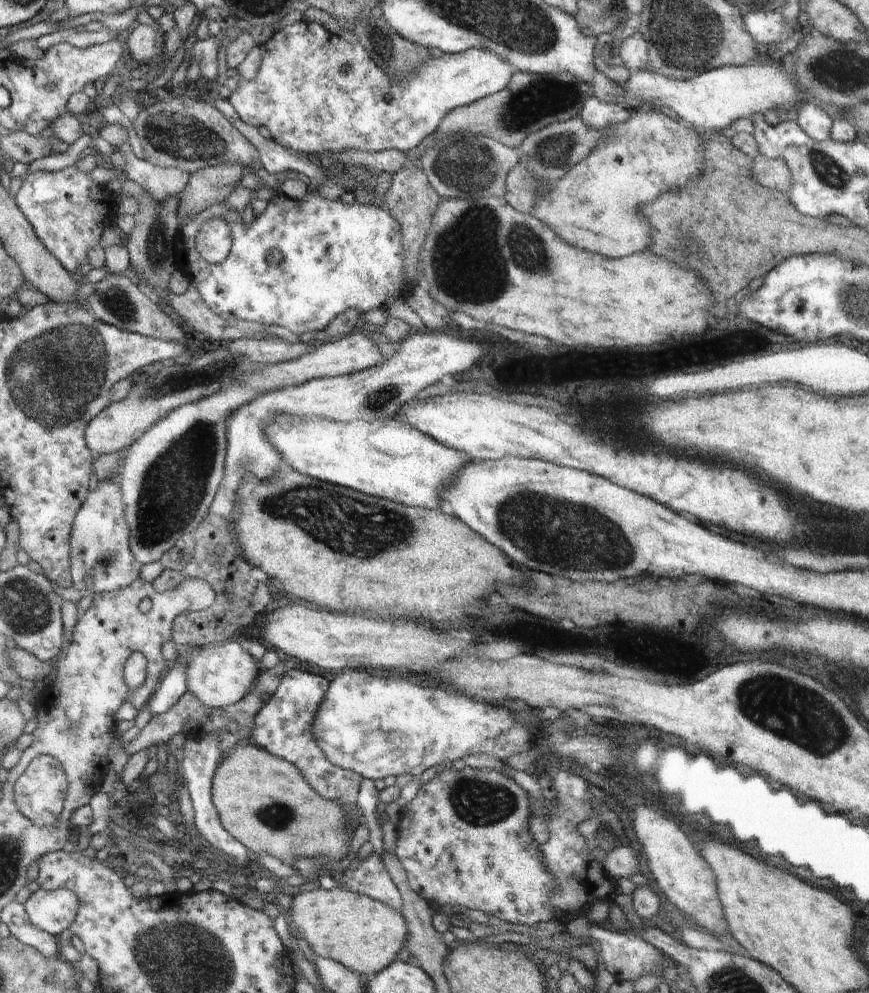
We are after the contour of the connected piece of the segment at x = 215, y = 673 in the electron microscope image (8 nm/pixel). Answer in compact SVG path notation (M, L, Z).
M238 639L227 643L192 645L192 658L188 660L186 672L187 692L208 707L231 706L247 697L248 688L256 680L256 662L238 644Z

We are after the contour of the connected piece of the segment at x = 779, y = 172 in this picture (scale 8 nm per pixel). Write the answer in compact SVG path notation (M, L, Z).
M763 155L754 158L752 162L752 178L770 190L778 190L786 193L790 190L790 182L792 182L791 173L785 160L780 157L776 159L768 159Z

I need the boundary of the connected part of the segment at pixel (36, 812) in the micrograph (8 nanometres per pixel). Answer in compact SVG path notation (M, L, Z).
M39 755L28 764L27 772L16 783L15 803L18 804L19 810L27 818L32 818L36 824L52 826L52 824L57 824L56 820L62 812L64 798L66 798L66 786L68 786L68 779L60 762L55 757Z

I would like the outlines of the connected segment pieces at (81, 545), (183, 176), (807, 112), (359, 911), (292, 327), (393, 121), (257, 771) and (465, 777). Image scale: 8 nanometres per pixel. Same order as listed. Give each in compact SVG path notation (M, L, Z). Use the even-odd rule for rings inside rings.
M112 478L99 482L92 494L86 496L72 522L70 546L72 582L82 594L94 595L112 588L125 588L136 581L141 565L131 551L119 480Z
M129 142L113 146L124 160L124 170L128 179L142 186L142 190L156 202L164 202L179 196L188 185L189 175L186 170L175 167L154 166L145 160L139 160L132 152Z
M815 101L800 104L792 117L799 128L804 130L804 133L808 134L812 140L817 142L831 140L830 126L832 126L832 118Z
M341 886L298 894L287 915L293 936L302 936L314 954L336 960L356 974L369 977L380 973L382 968L387 969L406 936L404 918L396 908Z
M306 192L300 200L290 199L283 193L277 193L267 201L263 213L254 216L250 225L246 225L235 208L227 201L216 202L204 208L196 216L188 216L181 220L178 233L175 237L176 266L184 272L190 284L196 284L201 299L208 310L218 314L222 322L228 320L248 321L263 325L276 325L287 328L290 332L300 336L306 332L324 330L330 320L342 314L348 308L356 308L360 313L368 312L372 308L384 306L388 298L405 299L412 287L406 276L406 248L404 236L398 222L384 206L376 208L370 204L343 204L341 200L328 200L320 192ZM212 218L228 218L233 236L231 252L227 261L208 264L200 258L195 248L195 239L202 222ZM278 250L280 262L278 266L268 264L266 254Z
M302 19L294 24L276 28L274 34L260 49L260 70L256 78L238 80L237 89L227 100L234 106L243 123L255 128L266 127L272 140L290 153L312 158L338 154L344 150L358 150L374 154L382 150L414 150L424 138L434 134L442 118L454 108L468 106L508 86L517 70L502 56L486 50L466 50L460 53L445 53L440 58L426 60L410 80L408 86L390 86L390 80L362 44L349 44L332 34L323 24Z
M249 742L236 746L219 763L211 792L222 827L254 857L269 854L286 863L298 856L342 860L352 854L354 833L363 824L358 820L358 826L354 828L348 810L340 802L323 798L298 767Z
M460 764L447 765L442 772L436 774L436 776L425 784L420 786L416 798L412 802L408 802L406 806L402 807L397 814L396 825L398 830L398 840L396 840L396 848L394 850L396 858L400 860L404 872L406 872L406 880L412 890L420 896L420 898L428 901L430 906L437 911L442 906L458 906L458 910L475 910L481 911L486 915L492 915L500 920L505 920L510 924L526 924L532 926L532 924L538 924L541 921L551 921L554 918L558 918L558 921L569 922L572 919L572 912L564 912L564 910L558 910L552 902L552 896L558 894L558 886L556 886L556 878L546 870L544 862L542 862L542 852L540 852L540 845L538 845L528 826L530 822L530 804L533 801L527 792L524 791L522 786L516 784L516 782L510 778L506 778L495 772L490 768L454 768L454 766L460 766Z

